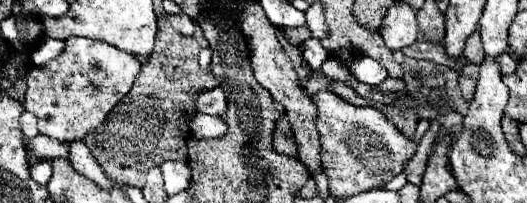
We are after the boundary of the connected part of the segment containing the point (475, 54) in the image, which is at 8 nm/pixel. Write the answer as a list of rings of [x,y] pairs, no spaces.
[[[474,31],[464,47],[464,59],[472,65],[480,65],[484,59],[484,49],[482,49],[482,41],[480,41],[480,33]]]

